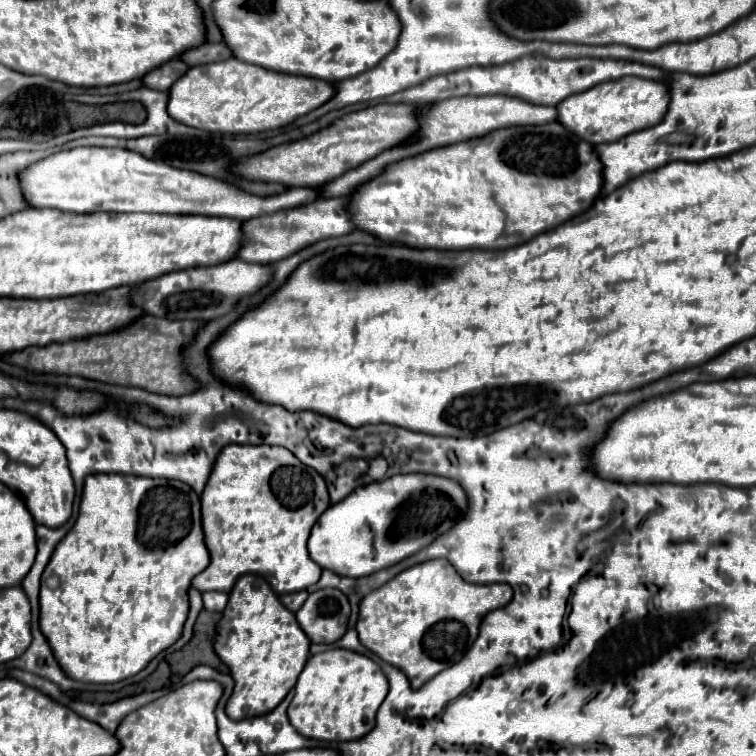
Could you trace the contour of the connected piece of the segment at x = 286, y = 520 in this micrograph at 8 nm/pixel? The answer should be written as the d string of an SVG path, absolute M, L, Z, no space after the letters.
M228 445L218 455L206 489L202 493L202 527L206 547L210 551L210 565L198 573L192 587L198 591L230 591L240 575L256 573L268 579L276 593L302 591L320 579L320 565L316 565L306 549L310 529L316 519L330 505L326 483L312 467L302 465L288 449L274 445Z

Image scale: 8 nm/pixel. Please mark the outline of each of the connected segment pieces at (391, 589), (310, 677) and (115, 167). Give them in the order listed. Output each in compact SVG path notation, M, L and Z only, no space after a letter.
M430 559L368 593L360 603L356 631L364 647L404 671L410 685L420 689L434 675L458 663L478 637L484 615L504 607L510 599L510 585L472 585L462 581L446 559Z
M330 649L312 655L298 677L288 719L294 729L310 739L352 741L364 737L376 719L376 711L388 695L388 679L378 663L350 649Z
M76 147L54 153L44 161L30 165L20 175L20 185L32 207L54 207L72 213L174 213L216 215L248 221L316 201L316 187L290 187L278 195L258 197L234 183L200 175L196 171L184 171L168 163L156 163L156 159L148 159L136 151L104 147Z

